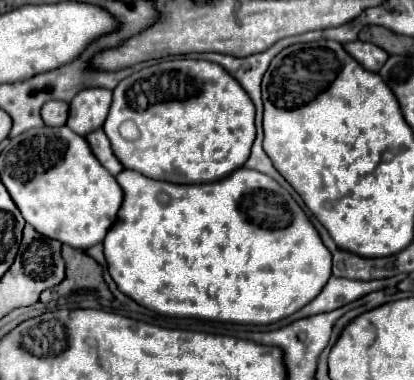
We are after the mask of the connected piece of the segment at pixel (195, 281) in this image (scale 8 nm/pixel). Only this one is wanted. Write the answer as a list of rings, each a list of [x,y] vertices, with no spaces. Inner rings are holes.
[[[239,168],[231,172],[227,178],[209,182],[209,184],[171,184],[171,182],[159,182],[153,178],[145,178],[141,172],[135,170],[123,170],[117,176],[119,186],[123,188],[123,202],[117,212],[115,224],[109,228],[103,246],[105,246],[105,258],[107,258],[107,268],[119,290],[127,296],[131,296],[135,302],[143,304],[149,310],[155,310],[165,316],[177,316],[177,318],[203,318],[203,320],[213,320],[213,322],[235,322],[235,324],[273,324],[277,320],[283,320],[309,304],[321,290],[323,284],[331,278],[331,252],[325,248],[321,242],[317,230],[301,210],[301,206],[291,198],[291,194],[279,186],[271,176],[265,176],[257,170],[249,168]],[[165,192],[169,196],[167,204],[159,202],[159,194]]]

